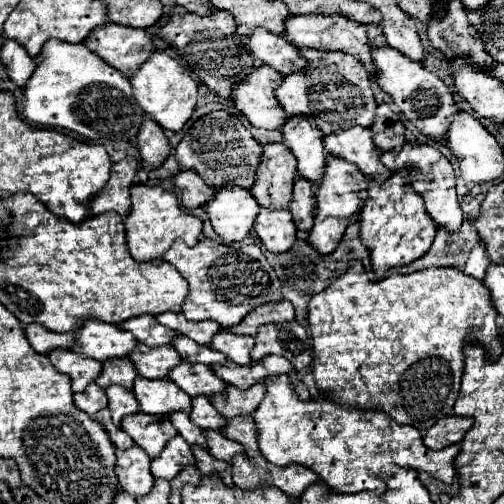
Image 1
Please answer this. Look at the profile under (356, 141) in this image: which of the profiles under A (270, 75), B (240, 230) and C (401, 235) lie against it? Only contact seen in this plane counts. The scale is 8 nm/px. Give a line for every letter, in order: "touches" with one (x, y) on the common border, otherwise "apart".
A: apart
B: apart
C: touches (381, 182)

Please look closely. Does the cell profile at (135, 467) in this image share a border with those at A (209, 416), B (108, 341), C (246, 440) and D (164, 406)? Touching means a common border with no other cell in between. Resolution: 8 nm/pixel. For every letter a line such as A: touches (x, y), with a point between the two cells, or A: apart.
A: apart
B: apart
C: apart
D: apart

